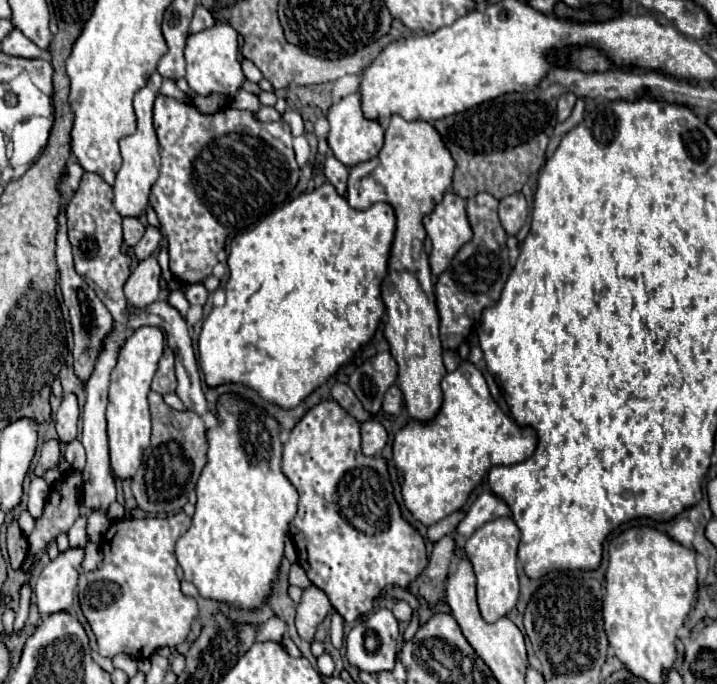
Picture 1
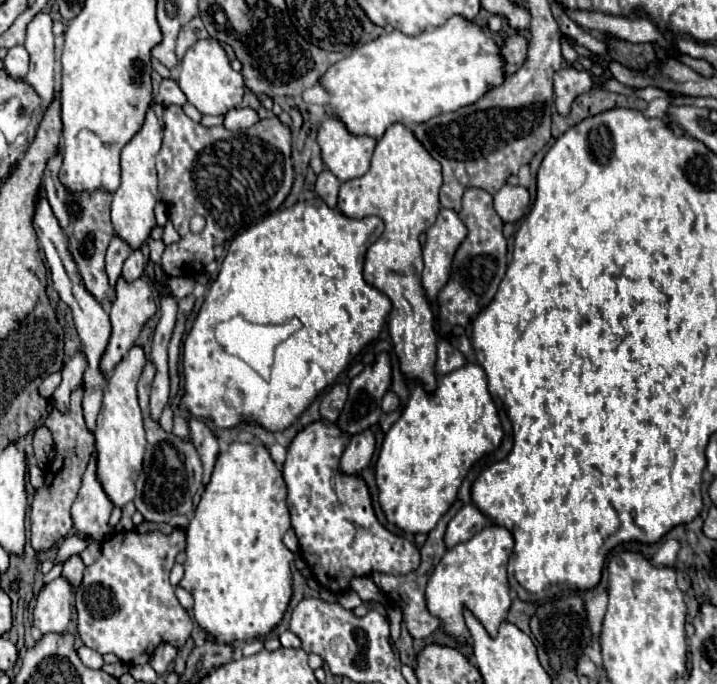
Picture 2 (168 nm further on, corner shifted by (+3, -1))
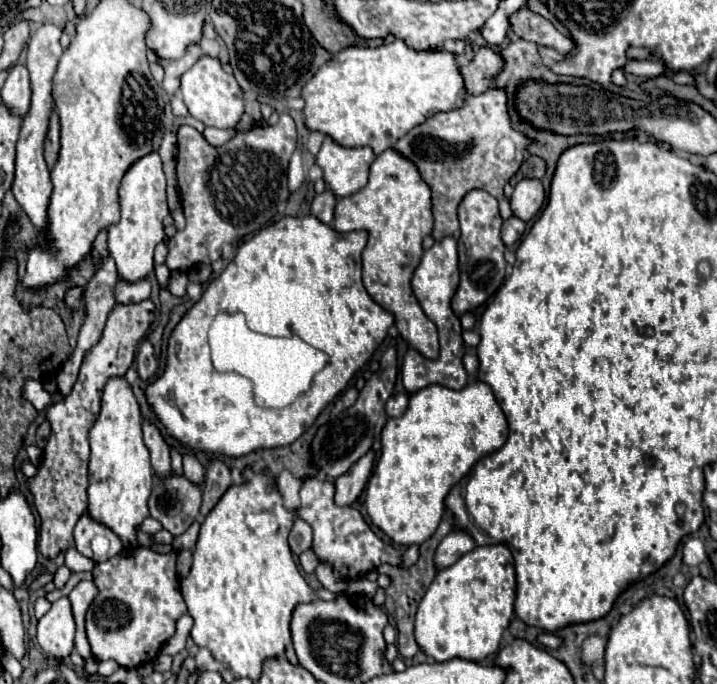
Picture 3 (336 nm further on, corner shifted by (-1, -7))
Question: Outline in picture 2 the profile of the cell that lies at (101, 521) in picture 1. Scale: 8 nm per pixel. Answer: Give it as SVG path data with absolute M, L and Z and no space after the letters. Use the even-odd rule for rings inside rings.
M71 534L71 536L67 536L63 542L61 542L61 546L59 546L59 550L57 550L57 556L55 556L55 564L63 564L65 560L69 560L71 556L77 556L77 554L81 554L83 550L85 550L85 546L87 544L91 544L91 540L87 540L87 538L81 538L79 534Z

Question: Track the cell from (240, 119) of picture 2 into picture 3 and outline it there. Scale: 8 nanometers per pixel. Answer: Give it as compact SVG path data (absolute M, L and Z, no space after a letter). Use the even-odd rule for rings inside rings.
M205 128L203 136L213 144L213 146L221 146L221 144L227 144L233 136L237 134L235 128L229 128L229 130L219 130L219 128Z

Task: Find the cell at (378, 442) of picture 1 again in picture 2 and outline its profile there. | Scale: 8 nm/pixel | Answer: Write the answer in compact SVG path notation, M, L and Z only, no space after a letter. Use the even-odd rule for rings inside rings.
M365 430L365 432L353 436L343 450L339 470L349 476L363 472L371 464L373 452L375 452L375 438L373 438L371 430Z

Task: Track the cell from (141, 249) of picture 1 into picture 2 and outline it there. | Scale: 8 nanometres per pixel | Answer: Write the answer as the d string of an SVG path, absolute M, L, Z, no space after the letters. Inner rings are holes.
M135 250L123 264L123 272L121 276L127 280L127 282L133 282L137 278L141 278L145 272L145 260L143 260L143 254L141 250Z

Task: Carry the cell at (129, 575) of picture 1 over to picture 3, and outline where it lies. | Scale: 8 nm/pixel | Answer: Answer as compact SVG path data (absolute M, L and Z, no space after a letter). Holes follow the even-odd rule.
M147 546L123 550L93 568L99 594L87 610L87 638L97 660L115 660L123 668L139 668L155 660L159 648L175 634L175 622L187 612L175 572L177 552L153 552ZM121 604L127 614L121 614Z

